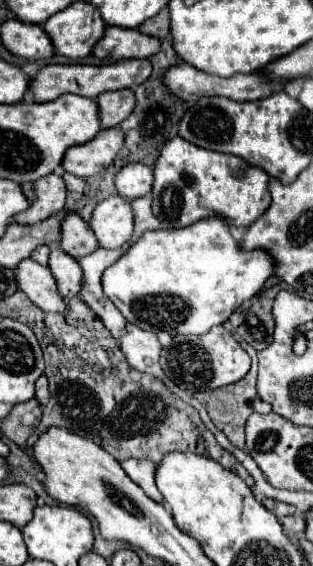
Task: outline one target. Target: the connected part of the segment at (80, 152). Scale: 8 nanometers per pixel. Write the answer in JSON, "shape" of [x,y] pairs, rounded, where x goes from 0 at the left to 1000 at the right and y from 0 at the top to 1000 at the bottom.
{"shape":[[[380,223],[323,226],[310,244],[284,247],[278,254],[220,261],[214,276],[201,276],[195,293],[240,311],[284,314],[342,297],[387,261],[393,261],[393,230]]]}

